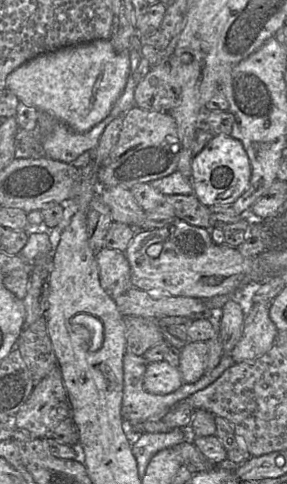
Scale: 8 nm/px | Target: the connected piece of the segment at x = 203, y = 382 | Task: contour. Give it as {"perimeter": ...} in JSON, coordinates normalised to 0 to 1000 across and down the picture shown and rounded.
{"perimeter":[[[439,727],[429,742],[429,826],[425,826],[425,860],[439,872],[439,882],[449,895],[463,893],[467,882],[502,870],[561,868],[585,849],[606,841],[620,831],[679,814],[683,810],[718,802],[756,785],[784,764],[812,756],[819,750],[801,731],[774,736],[760,754],[732,769],[714,773],[679,791],[641,791],[613,808],[575,814],[547,816],[519,812],[502,802],[502,773],[512,758],[512,748],[495,736],[477,736],[460,729]]]}

